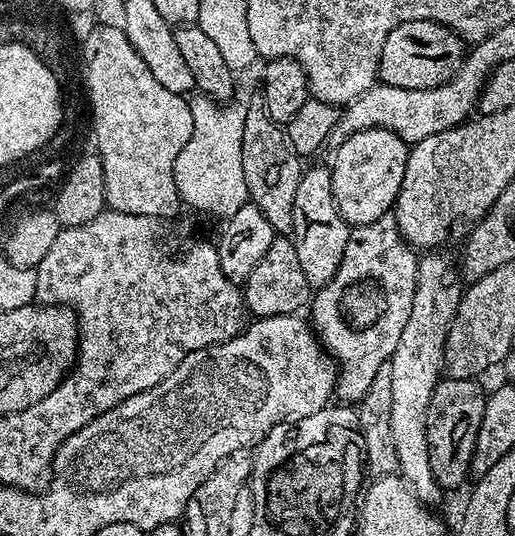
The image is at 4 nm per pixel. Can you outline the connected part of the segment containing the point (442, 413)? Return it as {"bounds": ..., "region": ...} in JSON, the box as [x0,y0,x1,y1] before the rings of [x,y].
{"bounds":[428,379,487,490],"region":[[[443,379],[436,386],[428,406],[428,458],[432,458],[432,474],[443,490],[458,488],[470,476],[472,450],[476,446],[476,430],[484,418],[487,393],[482,392],[477,379]]]}

